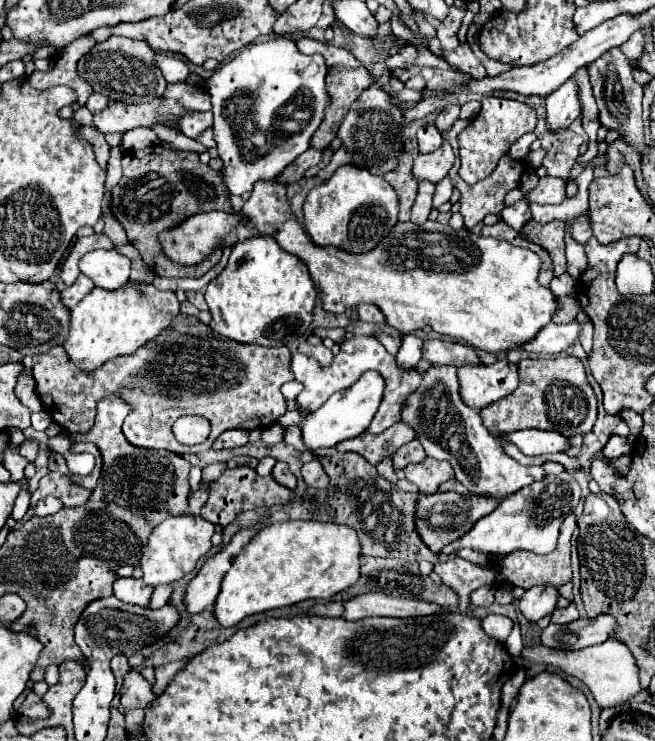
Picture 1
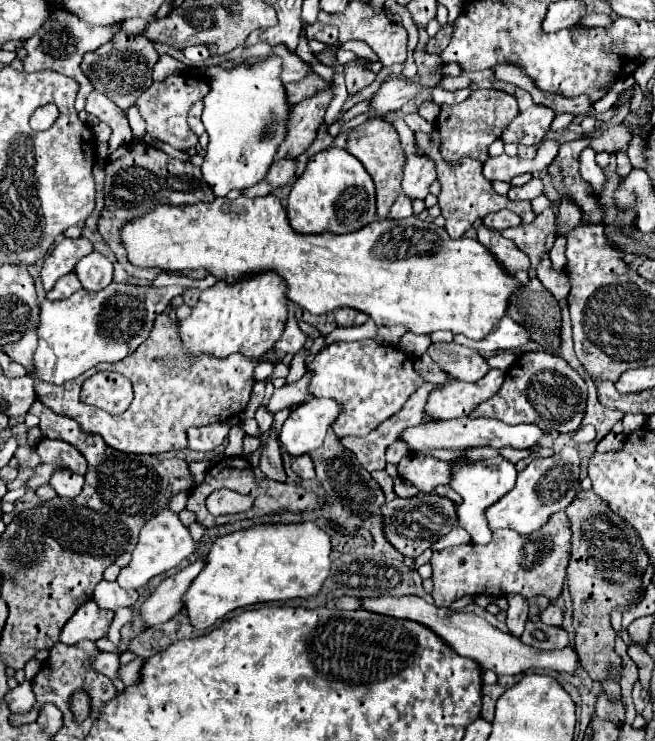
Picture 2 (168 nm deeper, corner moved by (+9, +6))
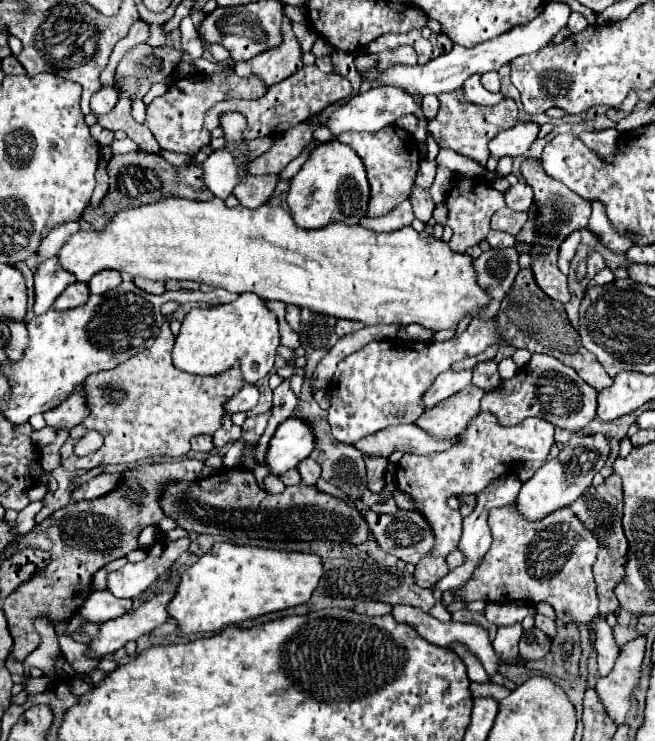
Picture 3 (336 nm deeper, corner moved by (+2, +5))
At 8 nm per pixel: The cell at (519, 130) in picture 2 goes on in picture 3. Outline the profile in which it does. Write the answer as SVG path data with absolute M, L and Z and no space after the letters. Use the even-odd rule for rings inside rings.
M517 123L513 129L507 129L505 133L499 133L489 141L489 153L495 159L525 155L531 143L537 139L537 133L539 133L539 125Z

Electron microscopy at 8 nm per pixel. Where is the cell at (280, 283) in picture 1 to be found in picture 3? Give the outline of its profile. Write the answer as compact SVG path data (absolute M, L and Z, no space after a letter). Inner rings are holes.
M249 293L247 297L239 297L237 301L225 305L191 309L181 323L181 331L175 339L171 359L179 371L203 377L221 375L239 361L241 379L243 383L251 385L269 375L269 371L273 369L277 345L279 345L277 317L269 313L261 297Z

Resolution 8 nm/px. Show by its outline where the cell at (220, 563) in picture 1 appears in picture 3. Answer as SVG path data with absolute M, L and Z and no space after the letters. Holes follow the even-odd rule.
M161 593L155 599L143 603L137 611L129 611L123 617L103 623L99 627L99 633L87 645L87 657L103 659L121 649L127 641L147 635L163 625L169 617L167 603L171 601L171 597L173 593Z

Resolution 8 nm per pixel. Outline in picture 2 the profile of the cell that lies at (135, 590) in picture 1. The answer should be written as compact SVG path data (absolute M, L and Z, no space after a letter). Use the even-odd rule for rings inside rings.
M102 580L102 582L98 582L98 586L94 590L94 600L98 602L100 608L118 610L124 606L132 606L138 600L138 592L136 590L124 590L118 582Z

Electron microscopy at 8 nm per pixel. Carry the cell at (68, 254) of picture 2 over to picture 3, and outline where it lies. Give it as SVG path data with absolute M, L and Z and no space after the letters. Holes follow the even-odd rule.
M57 257L47 259L41 263L35 271L33 277L33 287L35 287L35 305L33 311L35 315L43 315L51 309L53 301L63 293L67 285L73 283L73 275L65 273L61 265L57 265Z

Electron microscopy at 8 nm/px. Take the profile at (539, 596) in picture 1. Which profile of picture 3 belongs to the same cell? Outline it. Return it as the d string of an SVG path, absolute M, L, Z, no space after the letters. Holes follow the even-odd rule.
M519 623L499 627L497 637L493 639L493 651L501 663L505 663L505 665L517 663L517 641L519 641L521 633L523 633L523 629Z

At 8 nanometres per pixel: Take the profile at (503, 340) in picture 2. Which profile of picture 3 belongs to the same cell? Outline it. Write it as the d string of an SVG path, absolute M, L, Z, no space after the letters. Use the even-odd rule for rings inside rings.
M473 319L461 335L447 341L421 343L389 339L373 341L351 353L339 363L329 387L331 407L327 411L327 421L333 437L341 443L351 443L389 425L413 423L421 413L425 413L423 395L433 385L435 377L449 371L453 363L483 353L493 343L503 343L497 333L497 319L491 319L489 323Z

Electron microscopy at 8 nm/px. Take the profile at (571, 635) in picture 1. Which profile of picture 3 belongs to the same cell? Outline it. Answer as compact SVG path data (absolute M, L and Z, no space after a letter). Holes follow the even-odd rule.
M525 629L519 641L519 657L523 661L535 661L541 659L549 653L551 649L551 639L545 637L545 633L541 633L541 629Z

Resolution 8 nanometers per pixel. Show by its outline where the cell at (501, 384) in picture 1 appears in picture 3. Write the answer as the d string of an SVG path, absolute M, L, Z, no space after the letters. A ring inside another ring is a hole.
M467 385L461 393L449 397L449 401L441 401L441 405L425 411L415 423L429 435L453 439L479 413L479 401L483 395L485 393L475 385Z

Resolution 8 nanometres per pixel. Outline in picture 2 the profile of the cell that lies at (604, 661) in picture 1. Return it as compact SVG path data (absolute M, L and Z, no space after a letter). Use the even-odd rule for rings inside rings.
M376 596L376 598L362 598L362 608L372 610L378 614L390 614L394 618L408 618L418 620L420 624L426 624L428 628L434 628L438 636L446 640L446 644L452 644L452 648L468 658L478 660L484 670L494 670L496 674L520 674L530 668L542 668L542 670L556 670L566 674L576 674L576 670L582 666L580 656L576 648L566 646L562 650L538 650L534 646L524 644L520 638L510 636L488 624L484 618L476 614L466 612L454 612L450 608L438 608L436 604L426 602L418 596Z

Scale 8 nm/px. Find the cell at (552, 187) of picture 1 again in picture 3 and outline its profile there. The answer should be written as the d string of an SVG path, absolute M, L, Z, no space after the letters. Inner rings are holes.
M521 181L517 185L511 185L503 195L507 207L513 211L529 211L533 205L533 191Z

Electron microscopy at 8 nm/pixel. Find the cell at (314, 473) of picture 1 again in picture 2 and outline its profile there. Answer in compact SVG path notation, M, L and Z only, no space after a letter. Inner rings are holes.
M302 454L298 458L292 460L292 470L302 478L302 480L310 480L314 478L314 464L312 458L308 454Z

